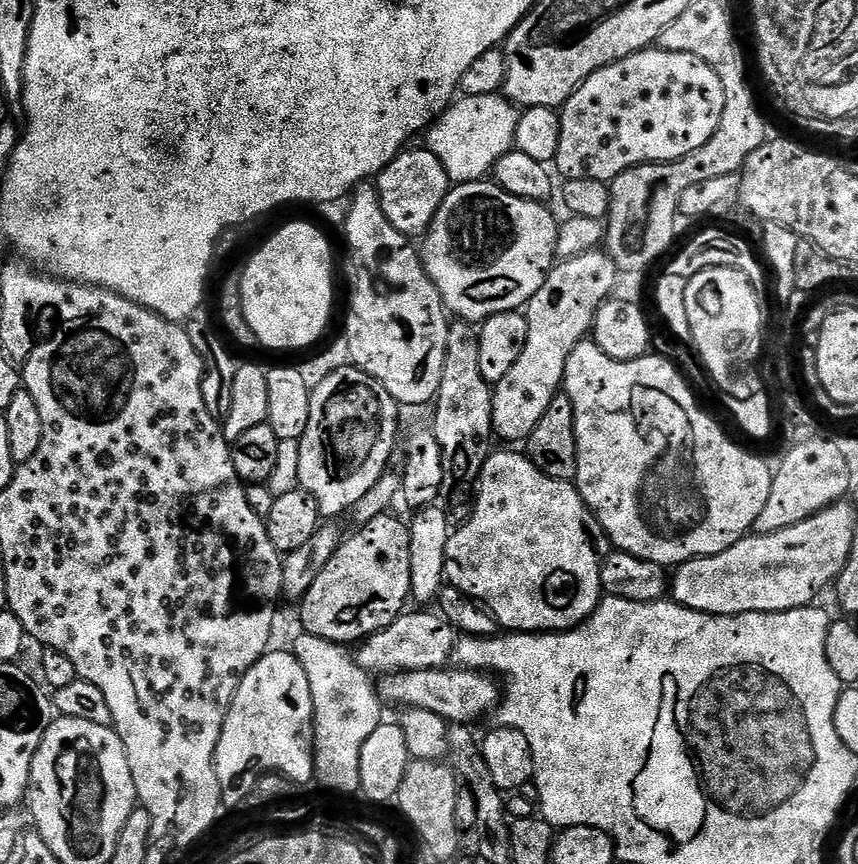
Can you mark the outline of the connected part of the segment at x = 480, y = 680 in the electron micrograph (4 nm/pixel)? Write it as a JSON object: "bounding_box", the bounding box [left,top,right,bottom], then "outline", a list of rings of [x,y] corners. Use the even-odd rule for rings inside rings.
{"bounding_box":[378,666,502,726],"outline":[[[448,666],[417,672],[394,672],[381,680],[384,681],[379,681],[378,691],[385,705],[400,704],[401,709],[430,710],[430,714],[438,714],[444,721],[467,726],[472,724],[471,720],[486,715],[488,711],[489,715],[499,705],[502,695],[501,685],[489,673],[453,670]]]}

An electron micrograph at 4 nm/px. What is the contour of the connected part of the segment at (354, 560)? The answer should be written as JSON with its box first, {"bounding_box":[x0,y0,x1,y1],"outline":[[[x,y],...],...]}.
{"bounding_box":[299,514,412,646],"outline":[[[393,514],[374,518],[370,523],[357,527],[352,537],[345,539],[336,549],[330,562],[314,578],[314,586],[299,601],[300,620],[304,623],[303,631],[310,636],[326,638],[341,646],[352,646],[363,642],[378,630],[390,626],[405,611],[412,595],[410,586],[410,534],[408,524],[400,521]]]}

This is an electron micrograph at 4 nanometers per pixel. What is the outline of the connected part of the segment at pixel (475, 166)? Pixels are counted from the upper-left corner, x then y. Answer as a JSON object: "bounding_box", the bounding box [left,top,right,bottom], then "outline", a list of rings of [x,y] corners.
{"bounding_box":[427,95,520,185],"outline":[[[461,95],[449,108],[436,117],[427,129],[427,151],[436,155],[453,185],[480,182],[493,171],[507,152],[513,151],[520,112],[517,105],[503,95]]]}

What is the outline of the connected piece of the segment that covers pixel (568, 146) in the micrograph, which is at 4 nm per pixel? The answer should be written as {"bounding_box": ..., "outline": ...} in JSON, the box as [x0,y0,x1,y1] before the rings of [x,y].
{"bounding_box":[555,46,723,182],"outline":[[[659,46],[644,48],[590,74],[559,109],[562,138],[558,138],[555,171],[560,171],[565,181],[594,178],[611,182],[635,164],[669,164],[686,154],[694,154],[698,146],[706,146],[714,138],[723,109],[722,78],[705,60],[685,52],[668,52]]]}

